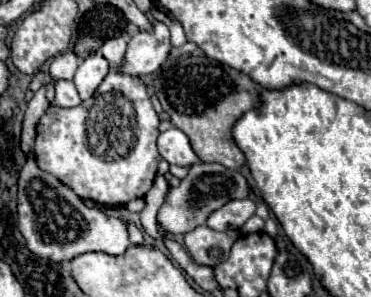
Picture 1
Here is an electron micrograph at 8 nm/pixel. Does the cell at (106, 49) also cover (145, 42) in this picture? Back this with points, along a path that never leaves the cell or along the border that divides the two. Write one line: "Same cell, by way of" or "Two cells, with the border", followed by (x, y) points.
Two cells, with the border (117, 66), (120, 66), (122, 59), (124, 59), (124, 55), (127, 49), (128, 37)

